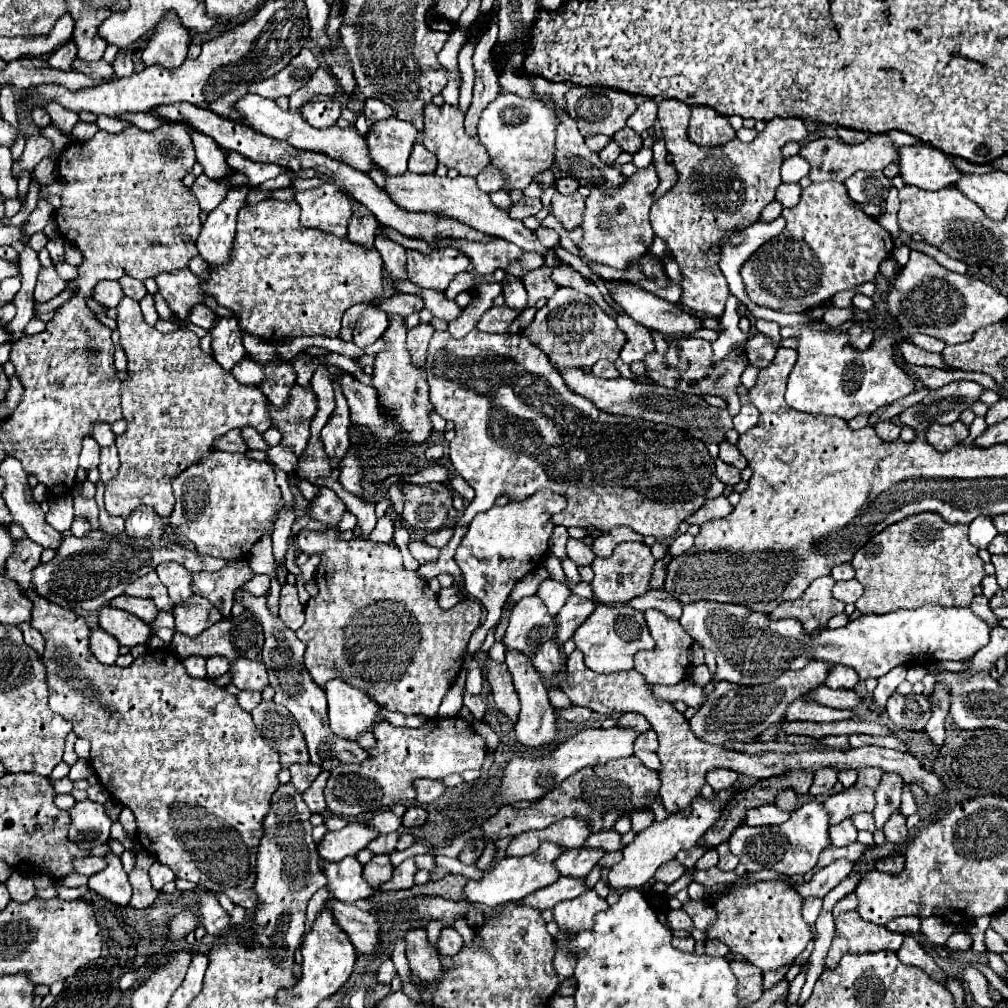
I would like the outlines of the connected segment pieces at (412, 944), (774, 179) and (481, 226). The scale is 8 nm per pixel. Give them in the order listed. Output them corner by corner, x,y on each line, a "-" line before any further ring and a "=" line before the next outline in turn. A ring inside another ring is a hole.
417,928
411,930
405,936
407,942
407,960
409,960
409,968
411,972
421,978
423,986
429,986
431,982
435,982
443,970
441,970
441,962
437,958
437,952
429,946
425,930
=
659,100
659,122
673,156
677,186
651,206
651,226
679,264
683,288
679,302
695,314
719,318
729,298
725,276
719,270
721,240
757,222
761,210
773,202
775,188
781,184
781,148
785,142
803,140
807,128
799,118
773,118
749,144
731,140
727,146
705,148
687,140
689,112
691,108
679,100
=
405,172
405,176
387,176
385,192
389,192
393,202
407,212
417,212
417,210
437,212
437,214
455,218
463,224
469,224
471,228
481,230
485,234
493,234
493,236
499,236
503,240
509,240
525,252
537,252
541,256
549,254
549,248
545,248
539,242
539,238
533,230
529,230
521,220
511,218
505,208
497,208
489,200
489,196
477,188
477,180
473,176
449,178
448,176
440,177
435,173
419,176
419,174

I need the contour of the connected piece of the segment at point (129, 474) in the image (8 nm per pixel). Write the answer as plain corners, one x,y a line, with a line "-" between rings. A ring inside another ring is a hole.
123,298
117,306
117,330
121,334
121,346
129,360
129,380
121,386
121,408
127,420
127,432
117,438
121,468
117,480
105,488
105,508
111,516
127,518
137,506
147,504
155,508
159,516
169,516
173,510
171,478
183,472
189,464
195,464
203,454
213,452
213,440
233,428
253,426
257,432
269,428
269,414
265,412
265,394
257,386
239,384
231,372
221,368
217,360
199,348
199,336
189,328
177,328
175,332
161,334
143,320
137,300

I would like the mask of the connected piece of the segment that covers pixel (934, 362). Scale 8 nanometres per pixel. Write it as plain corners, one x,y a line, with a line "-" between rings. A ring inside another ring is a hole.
901,340
897,342
897,352
901,352
901,356
911,362
911,364
919,364
919,366
933,366
933,368
945,368
941,364
941,356
939,354
933,354
933,352
927,352
927,350
921,350
917,348
915,344
907,342
907,340

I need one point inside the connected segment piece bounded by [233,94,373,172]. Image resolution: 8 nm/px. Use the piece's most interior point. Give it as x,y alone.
261,114

